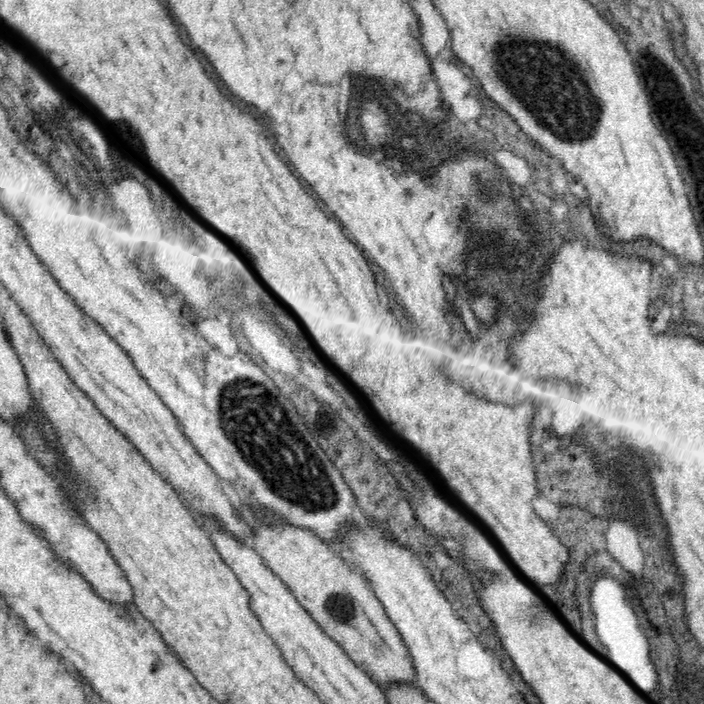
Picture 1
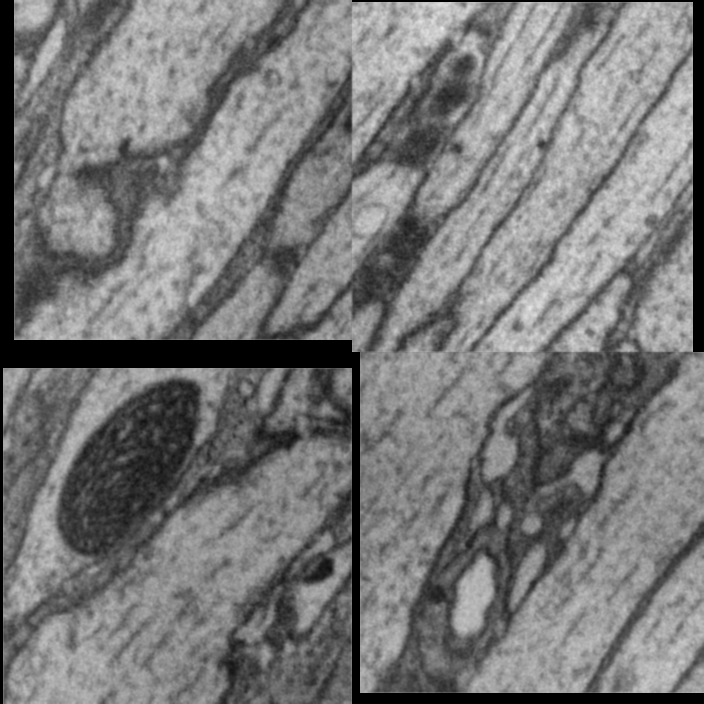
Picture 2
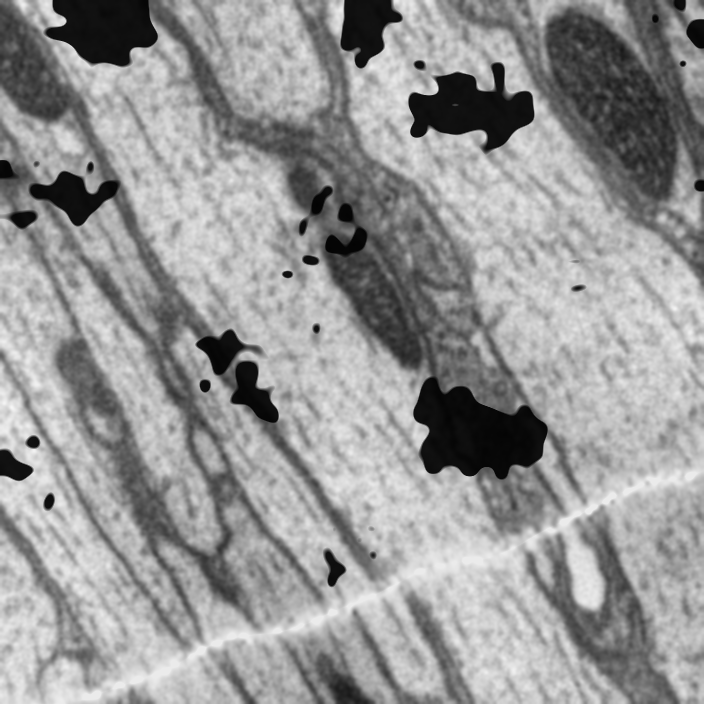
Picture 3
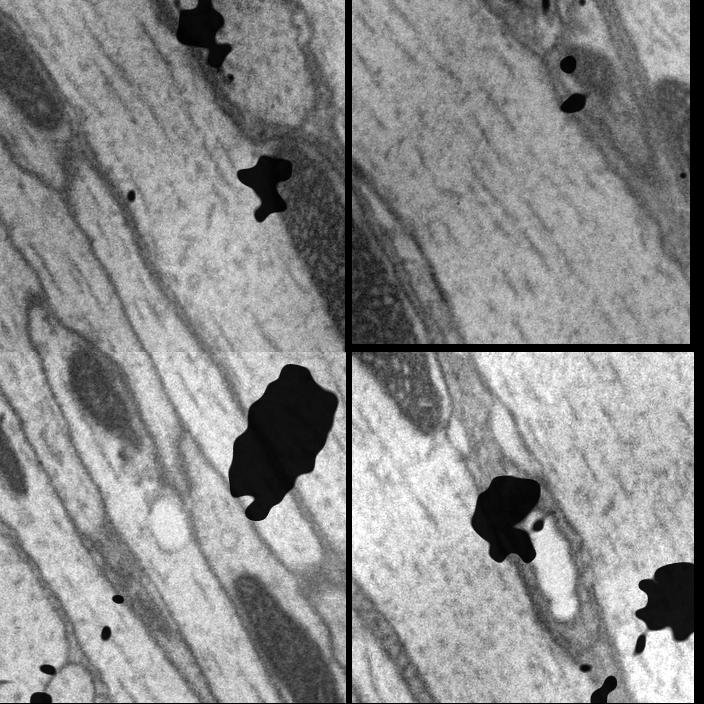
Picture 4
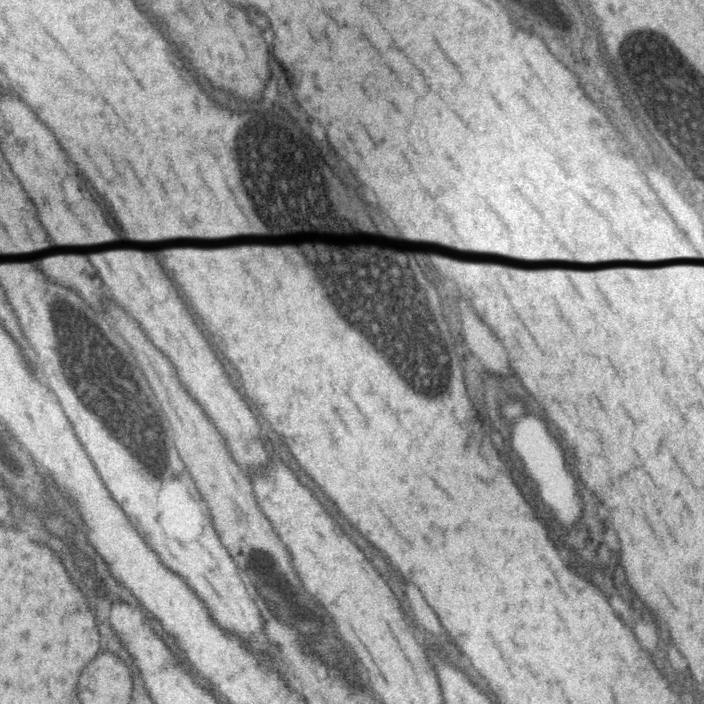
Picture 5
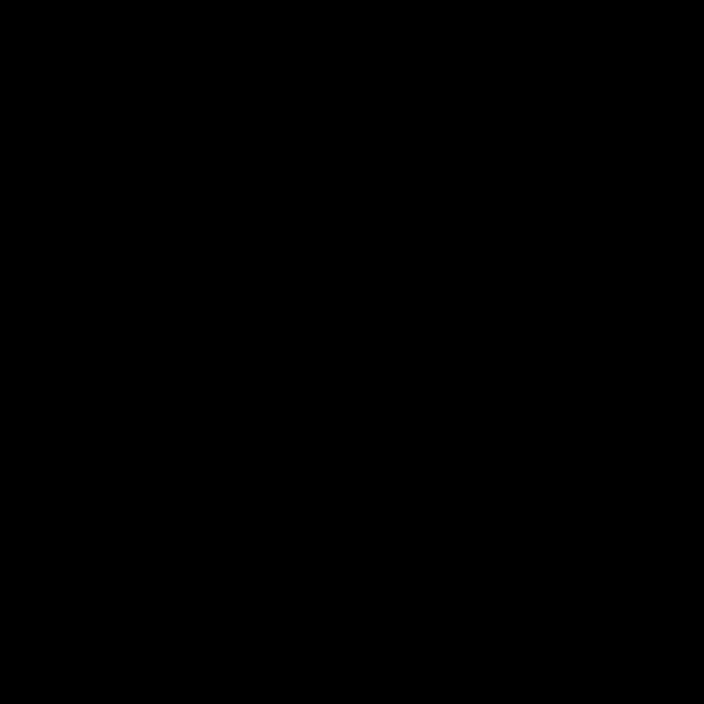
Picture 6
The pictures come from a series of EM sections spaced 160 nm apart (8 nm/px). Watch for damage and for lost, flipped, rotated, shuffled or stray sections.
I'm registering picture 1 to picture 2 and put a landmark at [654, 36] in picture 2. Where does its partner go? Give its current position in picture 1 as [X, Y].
[47, 393]

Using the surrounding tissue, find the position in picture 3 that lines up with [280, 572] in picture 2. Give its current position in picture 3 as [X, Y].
[450, 211]

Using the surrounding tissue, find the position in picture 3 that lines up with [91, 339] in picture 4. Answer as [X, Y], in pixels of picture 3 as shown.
[91, 313]

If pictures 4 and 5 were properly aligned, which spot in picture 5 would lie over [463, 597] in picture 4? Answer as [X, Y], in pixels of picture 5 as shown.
[481, 561]

